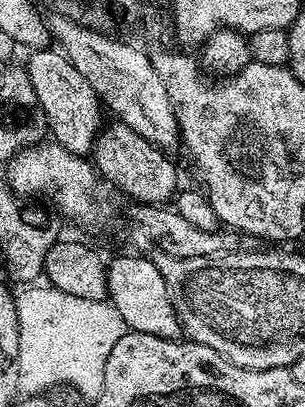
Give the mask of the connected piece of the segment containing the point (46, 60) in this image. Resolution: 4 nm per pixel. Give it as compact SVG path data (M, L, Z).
M46 49L34 51L28 56L29 63L24 64L31 85L35 89L35 97L44 122L53 130L52 138L63 149L85 157L90 154L97 140L97 134L103 126L103 104L100 97L87 85L87 81L79 74L79 69L71 65L71 61L60 50Z

